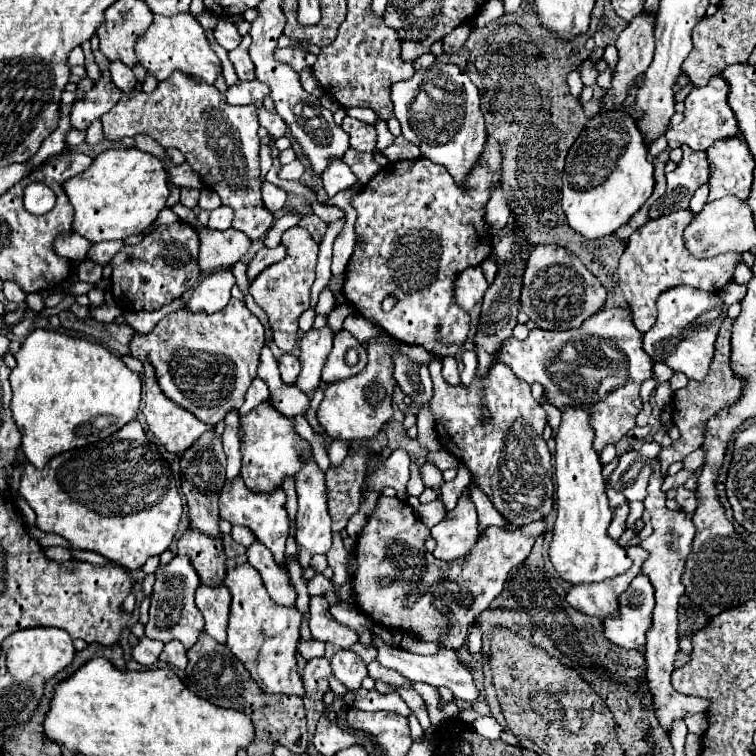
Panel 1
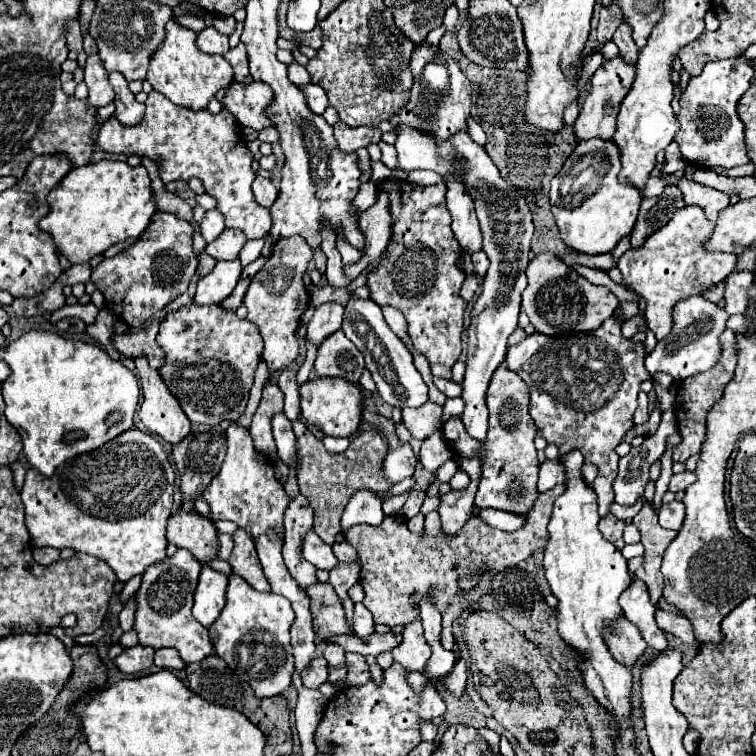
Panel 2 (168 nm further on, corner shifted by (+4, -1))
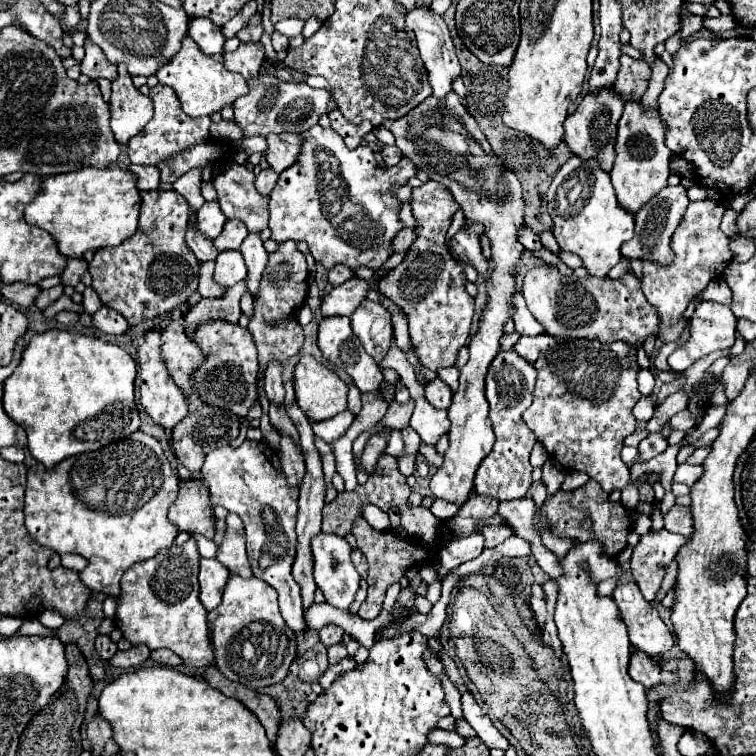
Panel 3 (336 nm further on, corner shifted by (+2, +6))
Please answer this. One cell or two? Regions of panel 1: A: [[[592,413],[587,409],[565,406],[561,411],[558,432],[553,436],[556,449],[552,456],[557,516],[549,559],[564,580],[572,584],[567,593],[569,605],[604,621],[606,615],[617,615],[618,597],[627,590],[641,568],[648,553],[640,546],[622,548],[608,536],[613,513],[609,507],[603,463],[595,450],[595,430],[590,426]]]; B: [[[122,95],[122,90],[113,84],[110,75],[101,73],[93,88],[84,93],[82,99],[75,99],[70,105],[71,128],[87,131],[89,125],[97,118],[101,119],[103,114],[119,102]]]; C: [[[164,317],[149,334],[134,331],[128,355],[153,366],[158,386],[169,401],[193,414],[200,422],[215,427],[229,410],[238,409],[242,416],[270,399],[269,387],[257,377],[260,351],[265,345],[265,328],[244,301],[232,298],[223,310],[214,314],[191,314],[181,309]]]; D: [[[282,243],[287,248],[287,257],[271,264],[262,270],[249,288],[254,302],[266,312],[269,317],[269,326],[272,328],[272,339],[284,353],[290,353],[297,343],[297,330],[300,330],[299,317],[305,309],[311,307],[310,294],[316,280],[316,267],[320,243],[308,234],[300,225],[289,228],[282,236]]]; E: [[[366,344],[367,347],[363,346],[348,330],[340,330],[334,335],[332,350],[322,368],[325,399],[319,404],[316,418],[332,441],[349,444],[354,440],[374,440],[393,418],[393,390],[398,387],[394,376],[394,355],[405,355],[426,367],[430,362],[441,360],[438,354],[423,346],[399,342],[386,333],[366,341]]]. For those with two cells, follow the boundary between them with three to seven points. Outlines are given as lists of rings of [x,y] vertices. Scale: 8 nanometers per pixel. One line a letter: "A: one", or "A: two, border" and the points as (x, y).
A: two, border (625, 549), (624, 551), (631, 564), (622, 573), (600, 581), (575, 583), (573, 585)
B: one
C: two, border (256, 376), (248, 385), (242, 404), (238, 409)
D: one
E: two, border (366, 347), (367, 361), (360, 371), (348, 378), (323, 385)

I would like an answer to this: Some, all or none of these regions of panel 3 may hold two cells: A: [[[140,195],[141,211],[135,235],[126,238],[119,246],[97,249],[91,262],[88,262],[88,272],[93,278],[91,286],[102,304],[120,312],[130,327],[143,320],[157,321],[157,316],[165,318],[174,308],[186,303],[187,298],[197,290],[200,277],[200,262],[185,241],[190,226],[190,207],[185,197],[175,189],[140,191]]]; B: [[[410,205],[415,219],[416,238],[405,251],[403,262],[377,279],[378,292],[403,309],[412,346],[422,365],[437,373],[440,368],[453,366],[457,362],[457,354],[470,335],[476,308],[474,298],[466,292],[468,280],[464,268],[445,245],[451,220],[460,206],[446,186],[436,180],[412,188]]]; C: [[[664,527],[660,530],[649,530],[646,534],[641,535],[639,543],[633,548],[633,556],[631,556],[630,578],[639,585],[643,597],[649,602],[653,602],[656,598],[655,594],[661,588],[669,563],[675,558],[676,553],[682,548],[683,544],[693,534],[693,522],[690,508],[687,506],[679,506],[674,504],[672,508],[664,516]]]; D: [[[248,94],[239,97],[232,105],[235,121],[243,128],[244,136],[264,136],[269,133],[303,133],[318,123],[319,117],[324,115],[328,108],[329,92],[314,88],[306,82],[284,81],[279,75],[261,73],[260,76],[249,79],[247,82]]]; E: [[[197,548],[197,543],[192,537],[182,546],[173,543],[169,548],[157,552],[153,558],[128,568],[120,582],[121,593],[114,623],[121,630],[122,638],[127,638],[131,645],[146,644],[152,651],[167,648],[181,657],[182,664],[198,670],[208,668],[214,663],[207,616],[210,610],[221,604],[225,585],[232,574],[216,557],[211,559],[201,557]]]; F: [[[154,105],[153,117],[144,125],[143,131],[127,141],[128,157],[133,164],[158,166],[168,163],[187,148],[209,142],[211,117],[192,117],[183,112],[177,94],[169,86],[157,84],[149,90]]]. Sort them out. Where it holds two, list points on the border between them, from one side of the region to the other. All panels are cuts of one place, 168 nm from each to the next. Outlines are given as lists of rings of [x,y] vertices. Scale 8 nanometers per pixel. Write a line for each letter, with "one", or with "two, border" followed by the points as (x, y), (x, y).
A: one
B: one
C: two, border (664, 526), (668, 531), (682, 534), (688, 538)
D: one
E: two, border (202, 557), (199, 560), (199, 571), (197, 574), (199, 584), (198, 599), (207, 613)
F: one

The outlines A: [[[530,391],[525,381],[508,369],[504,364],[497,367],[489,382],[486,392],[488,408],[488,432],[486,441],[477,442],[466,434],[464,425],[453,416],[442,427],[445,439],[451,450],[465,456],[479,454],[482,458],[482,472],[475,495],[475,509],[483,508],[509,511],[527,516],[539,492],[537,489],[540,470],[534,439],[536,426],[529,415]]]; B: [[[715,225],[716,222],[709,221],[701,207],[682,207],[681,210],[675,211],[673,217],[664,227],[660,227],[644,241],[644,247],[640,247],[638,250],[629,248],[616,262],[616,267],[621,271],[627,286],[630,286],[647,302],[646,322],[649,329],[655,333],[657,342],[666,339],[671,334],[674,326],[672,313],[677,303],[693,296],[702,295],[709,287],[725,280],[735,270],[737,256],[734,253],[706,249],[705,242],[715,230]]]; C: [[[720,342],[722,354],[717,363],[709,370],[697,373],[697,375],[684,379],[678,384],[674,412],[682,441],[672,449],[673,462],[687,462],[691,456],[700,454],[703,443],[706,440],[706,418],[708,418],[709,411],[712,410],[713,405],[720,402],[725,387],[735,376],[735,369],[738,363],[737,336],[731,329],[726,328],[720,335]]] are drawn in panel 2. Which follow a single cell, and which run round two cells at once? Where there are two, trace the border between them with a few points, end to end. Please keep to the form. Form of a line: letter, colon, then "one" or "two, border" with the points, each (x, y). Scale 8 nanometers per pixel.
A: one
B: one
C: one

